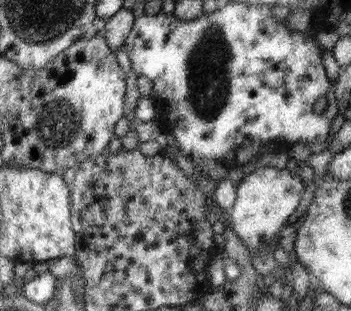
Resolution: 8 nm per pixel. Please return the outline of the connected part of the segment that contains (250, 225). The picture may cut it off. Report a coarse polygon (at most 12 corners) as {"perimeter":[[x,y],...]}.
{"perimeter":[[260,166],[236,185],[227,209],[249,251],[300,205],[302,179]]}

